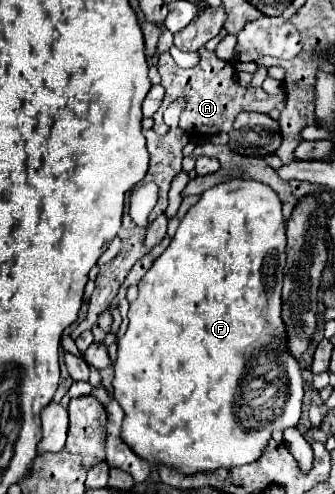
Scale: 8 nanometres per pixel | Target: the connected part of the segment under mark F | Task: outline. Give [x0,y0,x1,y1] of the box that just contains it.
[113,179,303,475]

